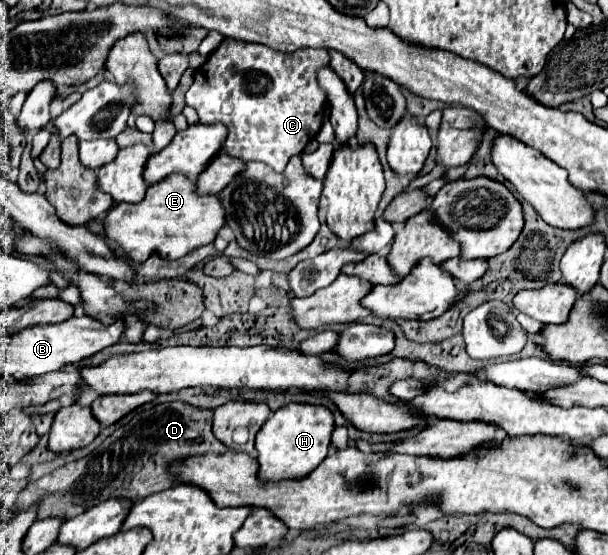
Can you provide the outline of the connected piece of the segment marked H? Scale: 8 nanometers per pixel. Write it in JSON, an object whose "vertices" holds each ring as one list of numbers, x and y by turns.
{"vertices":[[289,402,275,410,271,418,257,432,255,448,259,450,259,476,261,480,285,480,307,476,315,466,323,462,329,452,331,432,335,428,333,412,323,404]]}

